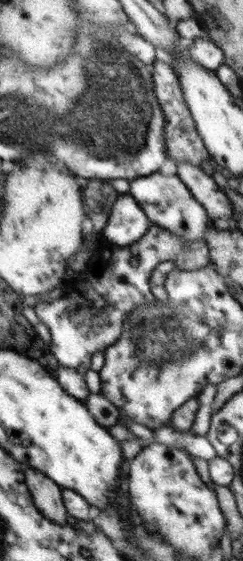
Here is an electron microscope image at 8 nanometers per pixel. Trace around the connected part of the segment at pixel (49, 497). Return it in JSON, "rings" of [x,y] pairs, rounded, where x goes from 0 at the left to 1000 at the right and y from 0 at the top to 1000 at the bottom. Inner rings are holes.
{"rings":[[[99,832],[95,841],[132,891],[173,918],[230,934],[276,934],[280,911],[259,900],[251,870],[148,836]]]}

